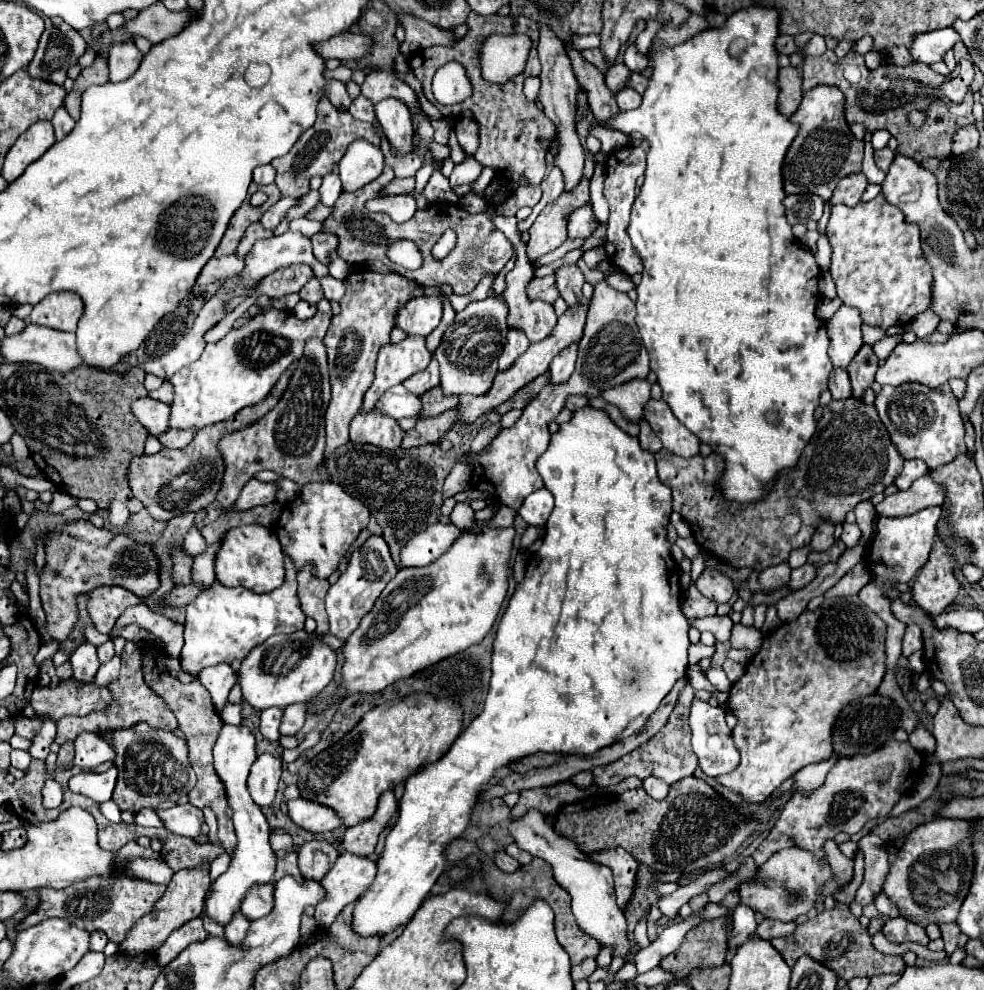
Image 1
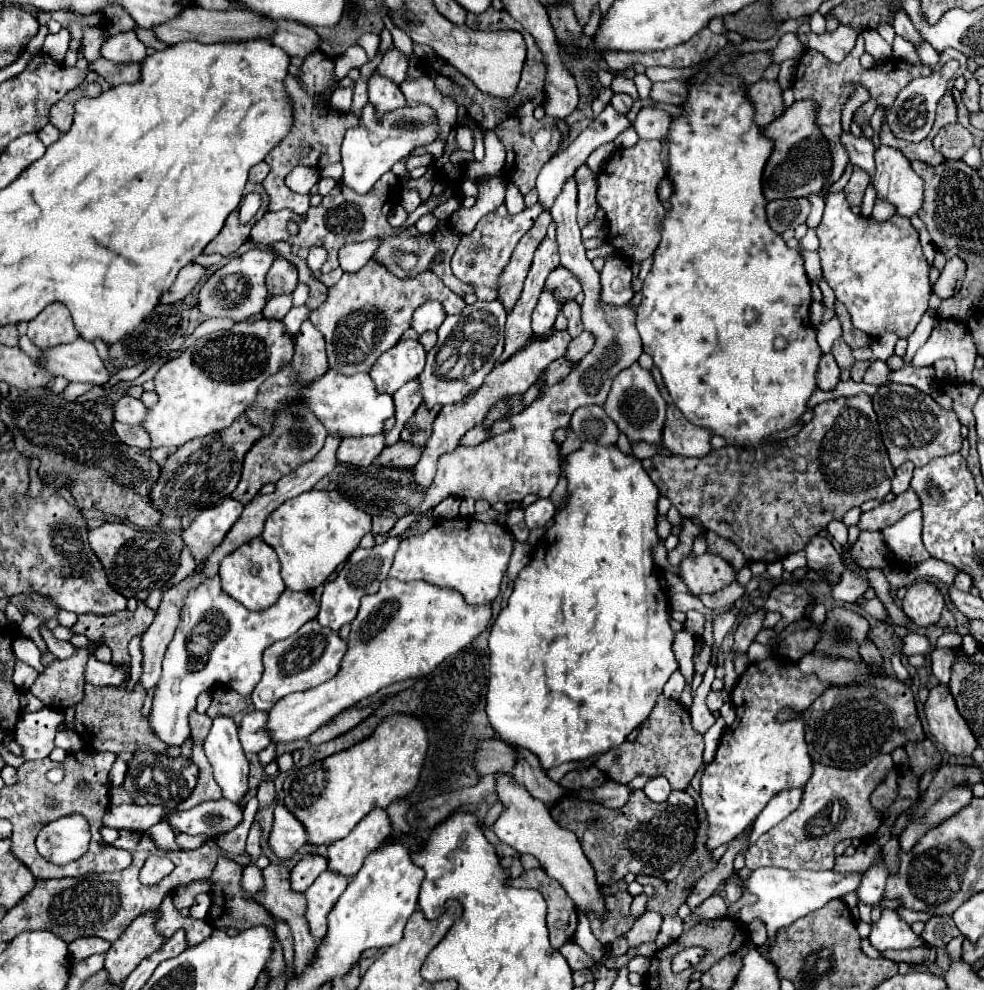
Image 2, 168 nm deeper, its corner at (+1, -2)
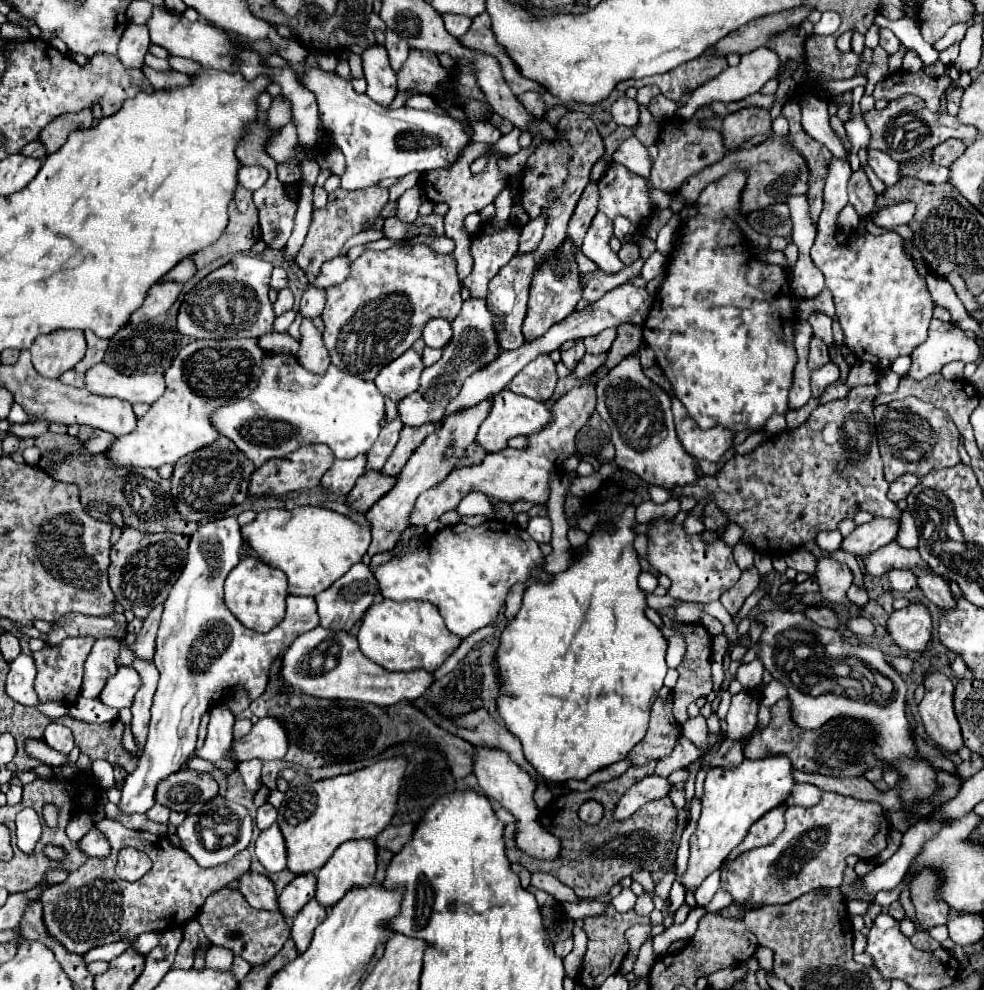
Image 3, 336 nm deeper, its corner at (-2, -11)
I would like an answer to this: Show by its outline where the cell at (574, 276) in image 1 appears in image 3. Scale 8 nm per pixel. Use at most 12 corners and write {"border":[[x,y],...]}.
{"border":[[582,340],[564,352],[562,362],[572,370],[576,362],[584,356]]}

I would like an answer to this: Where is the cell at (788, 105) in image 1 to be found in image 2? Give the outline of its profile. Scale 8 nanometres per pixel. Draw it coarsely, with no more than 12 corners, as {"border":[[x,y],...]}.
{"border":[[777,81],[747,89],[755,105],[755,125],[765,127],[783,113]]}

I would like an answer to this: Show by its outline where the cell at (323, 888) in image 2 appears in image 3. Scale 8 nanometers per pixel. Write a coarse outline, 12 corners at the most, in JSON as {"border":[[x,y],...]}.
{"border":[[312,898],[292,920],[298,952],[310,946],[328,908]]}

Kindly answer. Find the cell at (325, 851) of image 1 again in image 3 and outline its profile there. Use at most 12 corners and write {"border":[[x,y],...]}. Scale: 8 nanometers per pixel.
{"border":[[296,876],[280,894],[286,918],[314,898],[316,876]]}

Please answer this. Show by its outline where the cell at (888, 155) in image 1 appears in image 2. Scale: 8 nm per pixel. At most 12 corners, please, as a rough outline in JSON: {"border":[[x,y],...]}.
{"border":[[841,133],[849,161],[867,173],[875,171],[871,139]]}

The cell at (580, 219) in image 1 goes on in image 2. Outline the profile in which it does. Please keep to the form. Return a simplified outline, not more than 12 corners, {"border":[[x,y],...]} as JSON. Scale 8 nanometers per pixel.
{"border":[[587,165],[575,173],[577,223],[585,227],[599,207],[595,173]]}

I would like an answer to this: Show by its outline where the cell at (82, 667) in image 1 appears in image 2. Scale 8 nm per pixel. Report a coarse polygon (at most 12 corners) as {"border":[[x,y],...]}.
{"border":[[89,657],[85,681],[97,687],[121,687],[127,665]]}

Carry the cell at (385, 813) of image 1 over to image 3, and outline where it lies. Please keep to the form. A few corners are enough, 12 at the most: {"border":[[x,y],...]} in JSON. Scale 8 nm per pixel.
{"border":[[374,838],[344,842],[316,872],[330,908],[352,886],[372,884]]}

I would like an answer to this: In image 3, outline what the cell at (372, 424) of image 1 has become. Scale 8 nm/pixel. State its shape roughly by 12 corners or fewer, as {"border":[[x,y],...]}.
{"border":[[366,454],[334,460],[322,486],[334,494],[348,494],[366,472]]}

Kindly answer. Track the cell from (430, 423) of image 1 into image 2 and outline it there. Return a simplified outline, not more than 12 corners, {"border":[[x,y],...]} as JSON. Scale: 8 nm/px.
{"border":[[415,445],[385,447],[373,465],[411,469],[419,459]]}

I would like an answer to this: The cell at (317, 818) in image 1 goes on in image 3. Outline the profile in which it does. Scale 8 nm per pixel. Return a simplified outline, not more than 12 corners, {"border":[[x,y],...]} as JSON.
{"border":[[278,824],[260,832],[256,858],[268,872],[286,870]]}

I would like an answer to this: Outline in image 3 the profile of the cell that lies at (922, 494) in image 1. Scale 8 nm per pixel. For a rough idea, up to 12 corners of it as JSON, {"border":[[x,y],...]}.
{"border":[[874,518],[844,538],[860,558],[892,542],[900,518]]}

